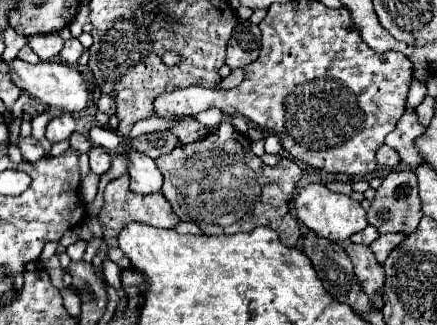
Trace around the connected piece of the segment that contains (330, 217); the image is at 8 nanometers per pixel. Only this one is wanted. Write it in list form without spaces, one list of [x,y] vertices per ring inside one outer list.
[[[308,184],[306,188],[302,188],[294,198],[294,210],[296,210],[296,218],[304,222],[306,228],[316,232],[318,236],[330,238],[332,242],[342,242],[368,226],[366,210],[360,206],[358,200],[346,194],[336,194],[328,190],[324,184]]]

